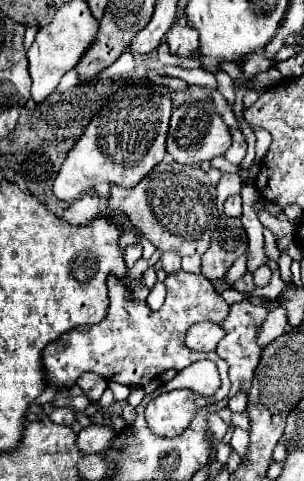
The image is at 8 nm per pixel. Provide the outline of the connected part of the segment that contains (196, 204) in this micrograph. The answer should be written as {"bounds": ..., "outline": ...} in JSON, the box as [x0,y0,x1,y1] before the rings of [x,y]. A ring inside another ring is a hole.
{"bounds":[109,161,219,257],"outline":[[[161,161],[135,187],[111,187],[109,209],[123,213],[131,227],[149,239],[157,249],[173,249],[181,257],[203,255],[209,247],[211,231],[219,219],[215,205],[215,185],[201,167],[187,167],[175,161]]]}

